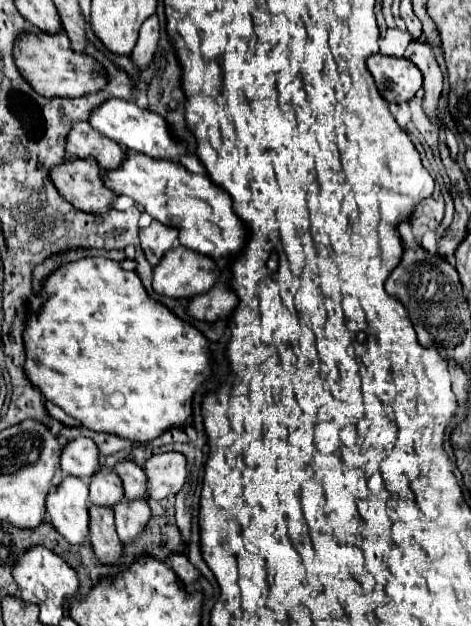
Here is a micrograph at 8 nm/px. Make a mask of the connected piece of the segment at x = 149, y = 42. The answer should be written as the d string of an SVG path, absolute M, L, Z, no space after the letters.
M151 16L141 26L139 40L131 52L131 60L139 70L145 70L149 66L153 52L157 48L157 42L159 42L159 20L157 20L157 16Z

